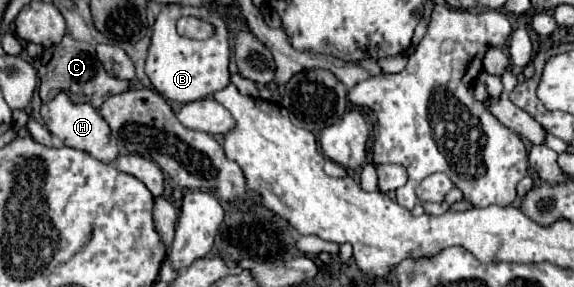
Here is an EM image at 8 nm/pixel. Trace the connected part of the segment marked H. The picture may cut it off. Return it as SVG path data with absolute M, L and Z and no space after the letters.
M59 92L51 102L41 106L41 116L43 116L43 122L49 128L49 132L59 136L65 146L89 152L93 158L97 158L101 162L113 162L119 156L117 142L115 142L107 122L99 114L99 110L93 108L91 104L87 104L87 102L77 104L67 96L67 92Z

